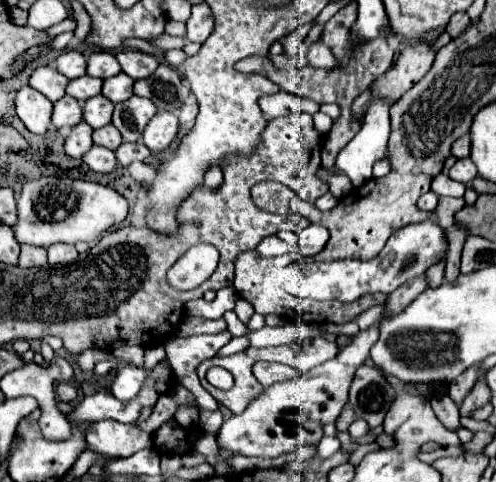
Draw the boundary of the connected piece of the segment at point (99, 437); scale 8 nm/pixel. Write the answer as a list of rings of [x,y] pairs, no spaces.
[[[116,420],[92,422],[86,430],[88,448],[106,458],[128,458],[138,450],[144,450],[150,440],[152,438],[134,424],[120,424]]]

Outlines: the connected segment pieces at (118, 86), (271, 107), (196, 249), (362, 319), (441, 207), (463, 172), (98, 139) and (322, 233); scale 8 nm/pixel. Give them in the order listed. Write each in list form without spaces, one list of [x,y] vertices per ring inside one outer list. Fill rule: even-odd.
[[[120,72],[120,74],[104,80],[102,94],[104,94],[110,102],[118,104],[118,102],[128,100],[128,98],[134,94],[134,92],[132,92],[132,86],[134,86],[134,80],[132,80],[130,76],[126,76],[124,72]]]
[[[280,90],[276,96],[264,96],[260,98],[260,108],[264,116],[268,118],[278,118],[278,116],[288,116],[288,114],[314,114],[318,110],[316,102],[308,98],[300,98],[296,94],[288,94]]]
[[[194,244],[168,270],[168,284],[182,292],[198,288],[212,276],[216,264],[218,250],[212,244]]]
[[[384,303],[378,306],[373,306],[368,310],[362,312],[357,318],[356,322],[360,329],[365,330],[369,328],[384,315]]]
[[[440,196],[438,198],[438,208],[436,208],[436,214],[440,218],[440,222],[452,222],[452,216],[456,210],[460,210],[464,206],[464,198],[446,198],[446,196]]]
[[[462,158],[462,160],[456,160],[456,164],[450,168],[450,178],[456,180],[456,182],[462,182],[462,184],[470,184],[478,172],[476,172],[476,164],[470,160],[470,158]]]
[[[106,124],[98,130],[94,130],[92,140],[94,140],[94,144],[110,148],[110,150],[116,150],[122,144],[122,136],[120,136],[120,132],[116,132],[116,128],[112,124]]]
[[[310,224],[306,230],[300,232],[300,242],[298,242],[298,252],[302,256],[314,256],[318,254],[326,242],[328,242],[328,230],[318,224]]]

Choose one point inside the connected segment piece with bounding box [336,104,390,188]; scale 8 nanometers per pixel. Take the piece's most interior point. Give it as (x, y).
(368, 146)

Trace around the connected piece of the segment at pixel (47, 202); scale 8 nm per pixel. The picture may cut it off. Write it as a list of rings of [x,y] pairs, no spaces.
[[[42,176],[38,180],[28,180],[22,188],[18,198],[18,222],[14,226],[14,236],[18,244],[44,248],[56,242],[92,242],[106,230],[122,224],[126,214],[126,198],[108,186],[88,180],[72,180],[68,176]]]

